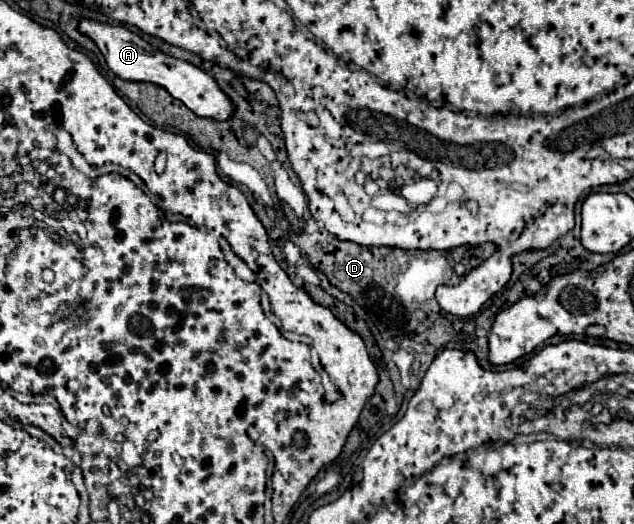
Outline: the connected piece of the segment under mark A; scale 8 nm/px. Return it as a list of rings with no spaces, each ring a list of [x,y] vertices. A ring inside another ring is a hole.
[[[81,20],[79,30],[83,34],[87,34],[91,40],[95,40],[95,44],[99,46],[99,50],[103,52],[103,56],[107,60],[107,66],[121,80],[151,82],[155,86],[161,86],[175,100],[183,102],[193,114],[197,114],[201,118],[213,118],[217,122],[225,122],[235,114],[233,100],[219,88],[215,78],[209,76],[205,70],[201,70],[199,66],[163,54],[159,48],[153,48],[149,42],[145,42],[139,34],[135,34],[123,26],[109,26],[109,24],[101,24],[95,20]]]

